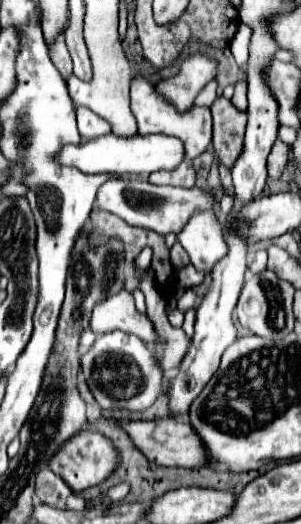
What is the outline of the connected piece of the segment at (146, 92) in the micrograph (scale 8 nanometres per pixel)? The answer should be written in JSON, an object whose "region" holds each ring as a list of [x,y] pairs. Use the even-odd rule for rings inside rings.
{"region":[[[136,77],[132,87],[130,87],[130,107],[132,107],[132,113],[138,121],[138,133],[140,135],[152,135],[152,133],[162,133],[162,135],[172,135],[172,137],[178,137],[182,139],[184,147],[186,147],[186,155],[188,159],[194,159],[198,157],[206,147],[208,143],[212,141],[212,115],[210,115],[210,109],[208,107],[198,107],[194,105],[188,113],[180,115],[176,113],[176,109],[172,109],[170,103],[162,101],[154,89],[154,85],[146,83],[142,77]]]}

